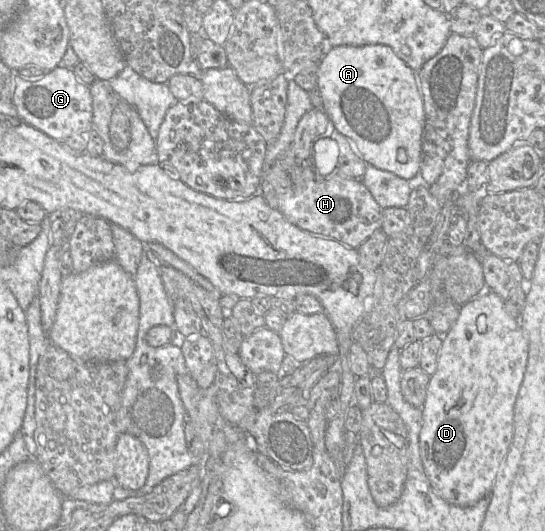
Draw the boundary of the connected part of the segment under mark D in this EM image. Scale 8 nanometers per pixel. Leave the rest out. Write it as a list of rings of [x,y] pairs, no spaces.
[[[490,290],[462,305],[458,318],[441,337],[437,368],[430,376],[422,406],[420,456],[434,491],[450,504],[468,507],[491,493],[509,452],[514,435],[514,408],[527,366],[529,342],[519,320],[506,312],[504,300]]]

